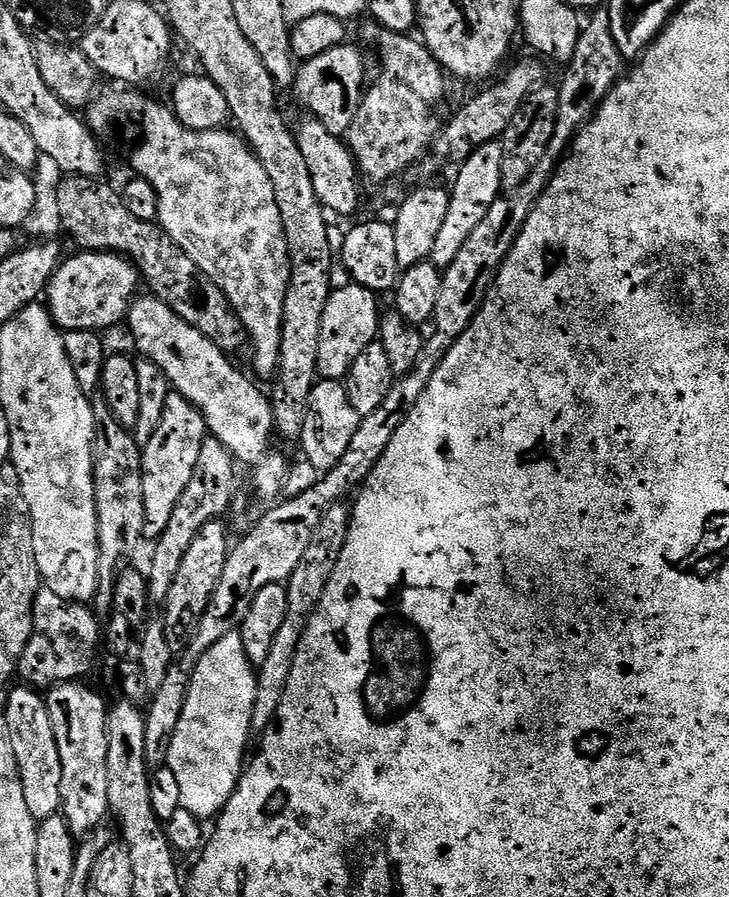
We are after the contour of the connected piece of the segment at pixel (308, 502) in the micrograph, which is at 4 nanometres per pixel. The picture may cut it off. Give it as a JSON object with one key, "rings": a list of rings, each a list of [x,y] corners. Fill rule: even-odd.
{"rings":[[[383,397],[383,406],[378,409],[376,416],[377,419],[382,419],[384,422],[376,422],[374,416],[363,417],[359,421],[358,431],[356,432],[349,450],[341,462],[341,469],[333,470],[326,474],[320,481],[322,481],[318,488],[310,488],[288,500],[281,499],[277,505],[281,508],[283,513],[290,512],[290,522],[301,523],[304,526],[311,528],[317,528],[321,524],[321,520],[324,517],[324,513],[327,511],[327,507],[331,505],[331,502],[337,501],[342,490],[342,484],[344,482],[343,472],[346,475],[352,476],[355,472],[358,472],[362,468],[364,462],[370,463],[369,465],[375,465],[383,456],[384,451],[390,445],[394,433],[396,433],[396,426],[401,423],[404,416],[407,415],[407,410],[404,408],[399,409],[399,412],[390,412],[390,400],[387,397]]]}

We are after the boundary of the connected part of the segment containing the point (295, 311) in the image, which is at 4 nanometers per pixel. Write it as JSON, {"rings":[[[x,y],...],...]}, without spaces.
{"rings":[[[331,251],[324,256],[291,254],[292,283],[288,286],[288,298],[284,302],[284,333],[280,339],[280,389],[274,396],[274,424],[284,436],[301,435],[305,409],[312,387],[318,380],[319,334],[322,330],[323,310],[329,302],[333,285],[328,285],[328,271],[334,256]]]}

